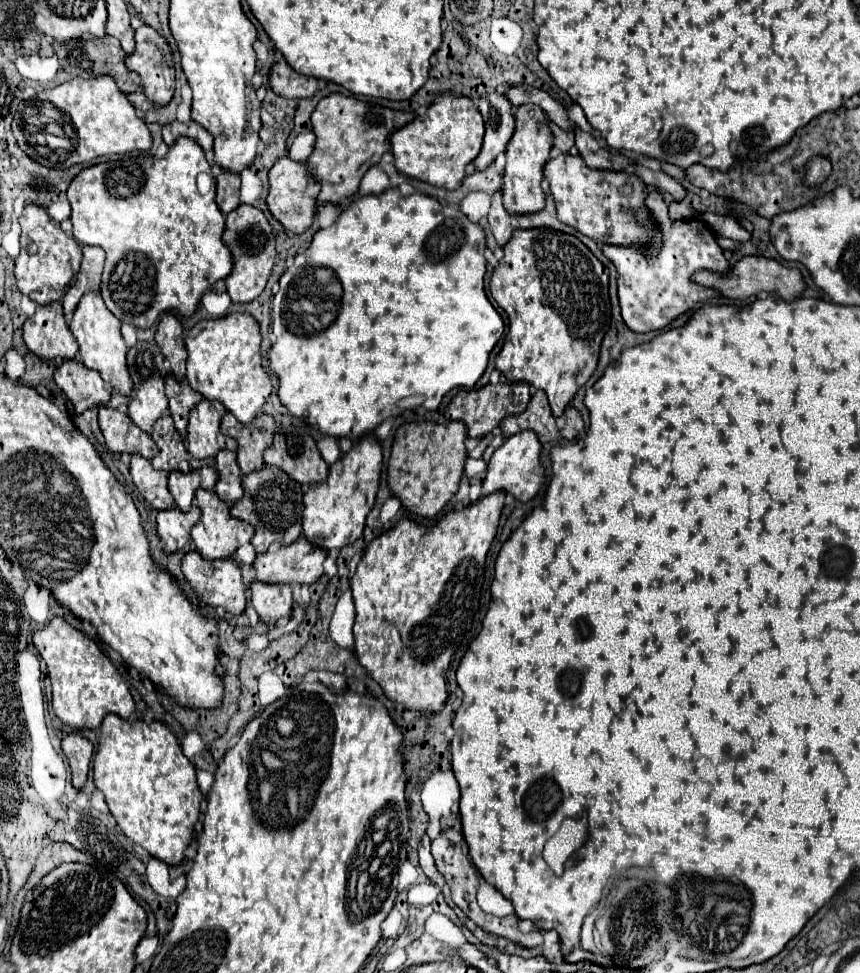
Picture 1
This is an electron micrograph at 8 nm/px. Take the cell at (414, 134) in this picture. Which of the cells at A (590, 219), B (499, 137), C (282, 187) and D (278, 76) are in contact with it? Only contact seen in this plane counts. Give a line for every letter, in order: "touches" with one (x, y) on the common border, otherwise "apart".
A: apart
B: touches (483, 134)
C: apart
D: apart

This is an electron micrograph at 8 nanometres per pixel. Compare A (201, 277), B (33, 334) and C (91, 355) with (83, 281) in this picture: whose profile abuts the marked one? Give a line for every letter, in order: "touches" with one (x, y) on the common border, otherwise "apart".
A: touches (104, 260)
B: touches (63, 312)
C: touches (79, 301)

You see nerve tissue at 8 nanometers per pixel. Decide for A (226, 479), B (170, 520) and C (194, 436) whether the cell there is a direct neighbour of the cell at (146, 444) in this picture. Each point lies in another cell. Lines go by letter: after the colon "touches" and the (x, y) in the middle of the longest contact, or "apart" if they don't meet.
A: apart
B: apart
C: apart

